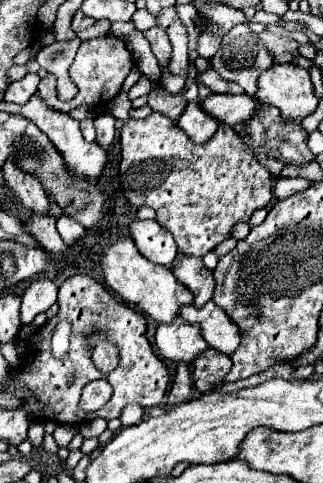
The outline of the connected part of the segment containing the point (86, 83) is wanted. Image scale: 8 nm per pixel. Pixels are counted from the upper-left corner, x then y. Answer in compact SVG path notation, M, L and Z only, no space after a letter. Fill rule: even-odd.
M104 35L104 37L96 37L96 39L88 39L88 41L82 41L78 53L76 53L76 59L70 67L70 79L72 83L78 87L78 93L74 99L70 101L62 101L58 99L58 91L56 91L56 77L54 75L46 75L40 85L38 85L38 93L44 97L44 101L56 109L56 111L72 111L80 105L90 105L90 107L98 107L98 105L106 105L108 101L112 101L118 93L120 93L120 87L124 83L124 79L130 75L132 67L134 67L134 59L126 47L126 41L124 39L118 39L114 35Z

